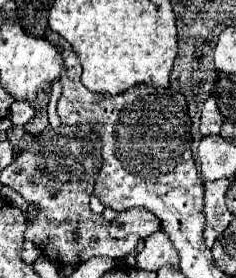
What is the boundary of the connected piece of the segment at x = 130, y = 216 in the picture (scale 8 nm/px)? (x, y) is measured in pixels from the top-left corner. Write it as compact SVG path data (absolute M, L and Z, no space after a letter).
M133 207L133 209L121 211L117 215L117 219L111 221L109 233L111 233L111 237L119 237L119 239L123 239L131 233L137 233L141 239L145 239L159 229L161 229L161 223L151 211L147 211L143 207Z

